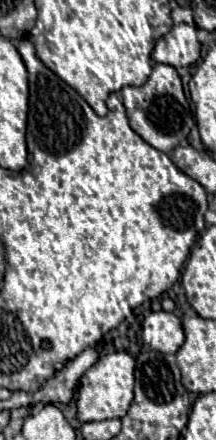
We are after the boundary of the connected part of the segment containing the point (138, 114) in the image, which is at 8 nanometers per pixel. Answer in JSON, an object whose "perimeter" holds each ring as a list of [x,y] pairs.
{"perimeter":[[[154,64],[152,74],[146,84],[134,88],[134,86],[124,86],[122,88],[122,98],[126,104],[126,114],[130,120],[130,126],[138,136],[142,136],[150,146],[158,148],[160,152],[170,152],[180,144],[182,138],[186,138],[194,126],[192,114],[190,114],[190,104],[184,96],[182,82],[178,72],[168,66],[168,64]]]}

